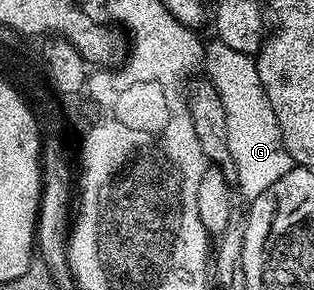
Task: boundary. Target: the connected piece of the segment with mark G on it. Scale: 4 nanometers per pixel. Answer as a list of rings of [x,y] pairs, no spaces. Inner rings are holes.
[[[214,38],[211,44],[205,45],[202,64],[216,94],[220,94],[220,102],[224,102],[228,150],[232,154],[232,162],[236,162],[237,191],[242,191],[247,201],[255,200],[268,190],[268,186],[272,186],[272,182],[280,182],[280,178],[284,178],[292,167],[280,122],[276,122],[276,110],[272,110],[268,94],[264,94],[264,82],[260,82],[258,61],[254,56],[240,54],[240,50],[232,50],[232,46],[224,46],[224,42]]]

